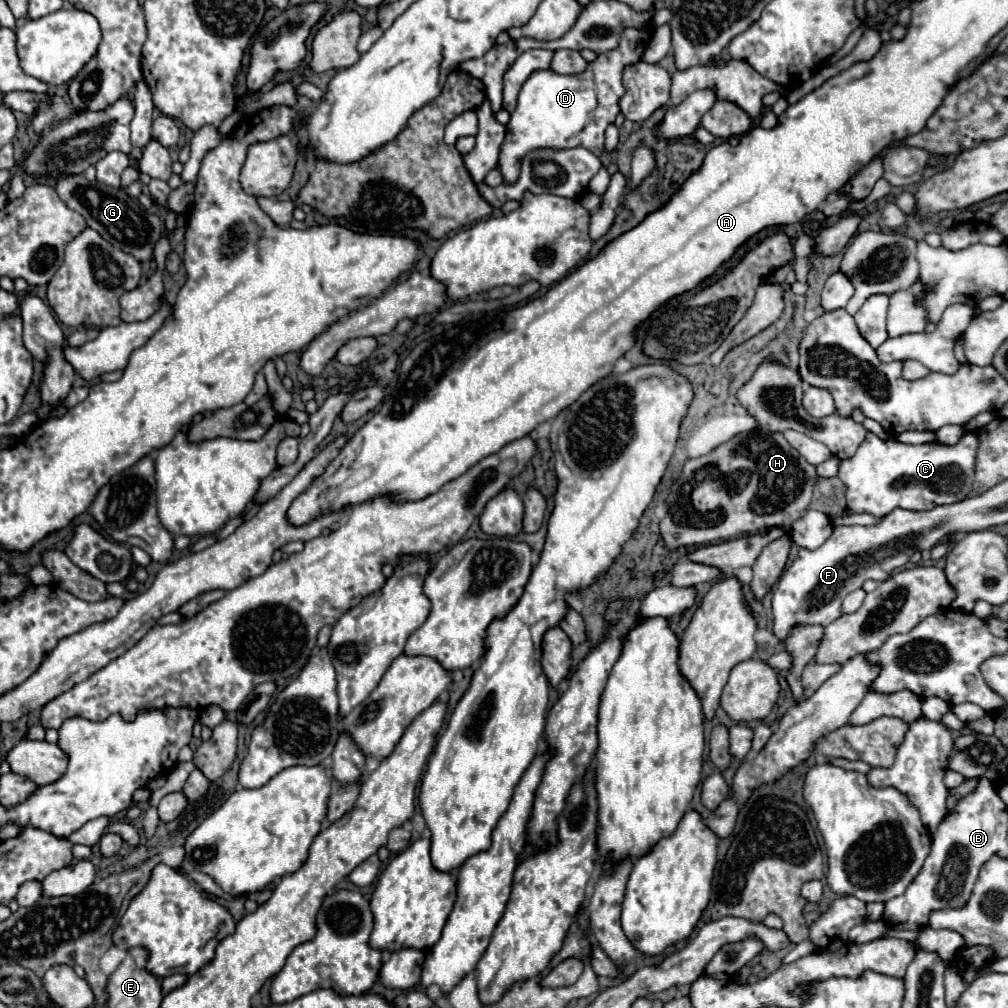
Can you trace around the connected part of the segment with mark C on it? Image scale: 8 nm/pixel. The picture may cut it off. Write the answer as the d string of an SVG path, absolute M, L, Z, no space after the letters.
M868 432L858 452L852 458L842 460L838 478L846 484L846 500L852 512L866 512L874 516L886 516L896 508L904 510L932 510L934 506L954 504L968 496L974 482L978 438L968 432L960 444L922 444L910 446L896 438L882 440Z

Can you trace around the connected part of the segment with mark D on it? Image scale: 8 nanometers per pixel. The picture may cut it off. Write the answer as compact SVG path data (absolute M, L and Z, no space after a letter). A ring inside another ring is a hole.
M590 64L580 74L556 74L552 70L536 70L524 82L518 94L518 106L510 114L506 126L506 138L500 150L498 166L502 170L504 182L516 180L520 174L520 156L528 154L532 148L574 148L584 146L586 150L600 156L604 152L604 142L586 140L586 124L594 120L594 108L598 106L596 82ZM576 134L576 136L574 136ZM570 138L570 140L568 140Z

